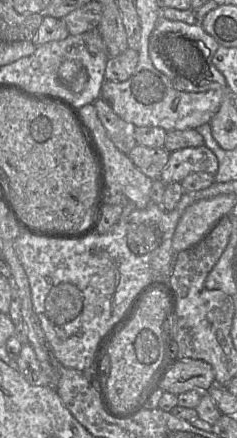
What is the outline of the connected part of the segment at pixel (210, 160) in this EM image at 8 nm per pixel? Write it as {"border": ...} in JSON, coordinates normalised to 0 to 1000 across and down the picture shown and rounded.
{"border":[[[865,331],[793,336],[717,349],[709,372],[671,409],[696,422],[764,418],[806,395],[865,393],[907,400],[916,388],[916,358]]]}

